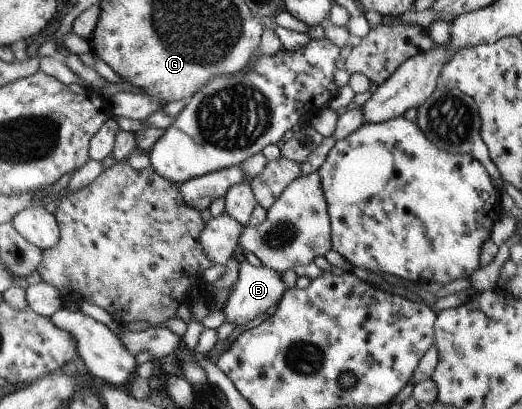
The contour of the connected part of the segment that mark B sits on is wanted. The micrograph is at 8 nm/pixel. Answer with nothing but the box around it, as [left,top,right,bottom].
[221,255,287,325]

